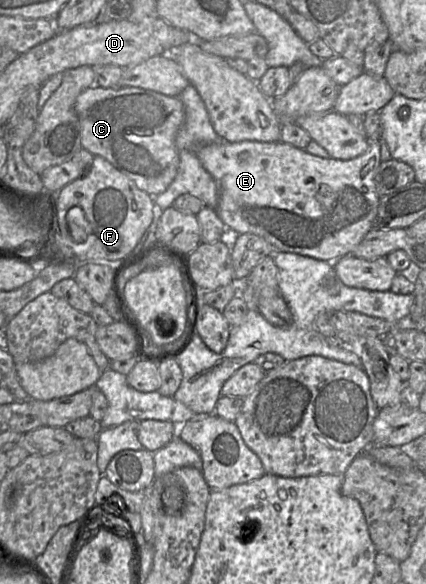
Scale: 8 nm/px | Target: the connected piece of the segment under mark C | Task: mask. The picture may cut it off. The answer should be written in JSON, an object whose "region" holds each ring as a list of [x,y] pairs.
{"region":[[[93,86],[77,97],[75,111],[81,127],[81,145],[94,156],[99,155],[123,172],[148,194],[161,194],[174,180],[179,164],[175,144],[177,132],[185,120],[182,101],[140,87],[103,88]]]}

